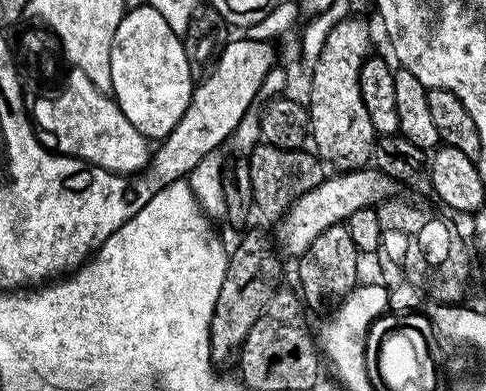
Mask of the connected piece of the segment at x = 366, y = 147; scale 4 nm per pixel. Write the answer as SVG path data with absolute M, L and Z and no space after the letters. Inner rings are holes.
M349 17L343 19L332 30L328 44L322 49L318 61L311 68L312 84L308 87L308 126L310 128L311 142L316 142L314 151L325 164L333 163L341 172L355 171L356 168L367 168L372 158L372 147L376 144L377 134L374 125L370 125L370 113L366 113L366 101L362 99L360 88L360 74L362 65L370 58L368 51L372 47L372 35L363 23L363 18Z

